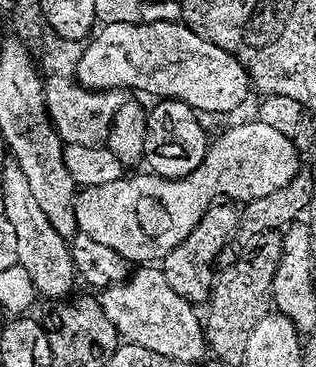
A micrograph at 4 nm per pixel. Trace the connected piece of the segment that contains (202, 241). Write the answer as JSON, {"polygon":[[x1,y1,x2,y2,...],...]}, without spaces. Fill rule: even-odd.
{"polygon":[[214,203,199,219,195,231,191,231,191,235,187,235,187,239,183,239,183,243,179,243,179,247,172,249,163,259,167,283,171,283,172,289,183,295,183,299,187,299,190,303,208,302,209,295,213,291,217,256,225,245,230,244,238,225,239,213,232,204]]}

